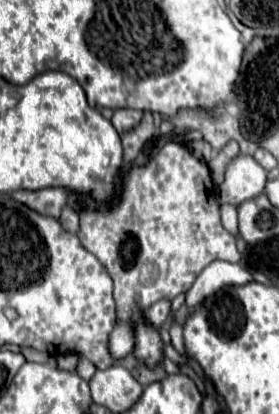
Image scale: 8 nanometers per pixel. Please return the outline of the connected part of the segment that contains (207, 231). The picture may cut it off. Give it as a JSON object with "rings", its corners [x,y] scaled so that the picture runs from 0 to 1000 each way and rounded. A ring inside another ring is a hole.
{"rings":[[[595,345],[523,399],[466,403],[437,428],[437,461],[416,495],[337,510],[287,510],[280,577],[294,597],[351,621],[351,630],[401,669],[416,761],[437,775],[466,771],[487,746],[530,746],[573,722],[624,722],[631,713],[674,703],[695,674],[760,630],[796,626],[853,635],[867,621],[846,601],[839,568],[796,548],[774,452],[760,442],[746,399],[703,384],[688,365],[645,345]]]}

